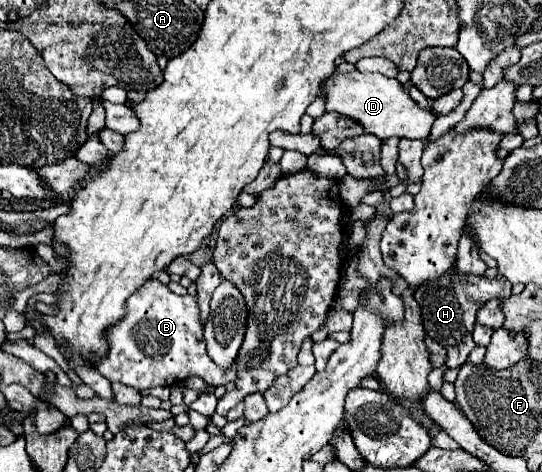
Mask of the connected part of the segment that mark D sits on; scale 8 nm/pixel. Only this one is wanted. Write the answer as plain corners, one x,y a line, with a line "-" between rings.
359,70
341,74
335,72
323,84
319,94
325,100
325,112
337,112
361,124
367,134
377,136
379,140
387,138
427,138
431,124
435,122
435,114
417,106
411,96
401,88
397,78
387,78
383,74
363,74

